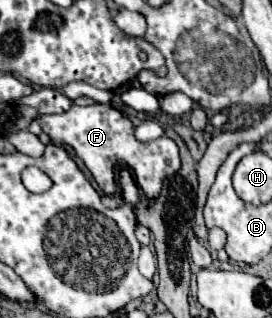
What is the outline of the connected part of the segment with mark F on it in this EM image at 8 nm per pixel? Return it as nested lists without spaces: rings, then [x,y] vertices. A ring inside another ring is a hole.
[[[72,104],[72,108],[64,114],[40,116],[40,126],[50,136],[52,142],[70,146],[72,152],[84,160],[86,168],[92,172],[98,186],[106,194],[118,192],[114,168],[120,168],[120,166],[126,166],[134,172],[140,190],[148,198],[156,198],[160,192],[162,180],[166,176],[174,174],[176,170],[180,170],[178,146],[170,138],[162,136],[162,138],[158,138],[154,142],[146,142],[146,144],[138,142],[134,138],[132,122],[126,116],[122,116],[118,110],[114,110],[112,106],[104,106],[104,104],[76,106],[76,104]]]

